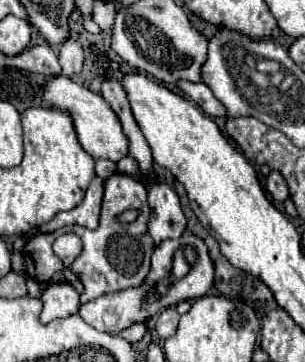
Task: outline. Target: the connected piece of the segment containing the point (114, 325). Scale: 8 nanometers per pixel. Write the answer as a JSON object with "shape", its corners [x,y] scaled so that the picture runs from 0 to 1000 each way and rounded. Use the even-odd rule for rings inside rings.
{"shape":[[[607,641],[593,657],[580,663],[534,663],[534,674],[508,680],[502,691],[502,707],[495,707],[495,746],[475,768],[475,779],[456,790],[456,796],[410,796],[410,801],[390,801],[390,807],[370,807],[370,812],[338,812],[285,840],[266,845],[259,867],[266,878],[298,895],[305,906],[331,912],[331,917],[357,917],[357,923],[384,923],[410,906],[423,906],[430,895],[449,895],[449,890],[489,890],[489,878],[515,873],[528,856],[567,845],[567,840],[587,840],[600,829],[639,829],[639,823],[659,823],[679,812],[679,801],[692,796],[698,785],[698,729],[685,718],[685,702],[679,702],[679,680],[666,663],[652,663],[646,652]],[[607,680],[633,680],[639,702],[646,702],[646,718],[639,729],[626,729],[626,746],[607,768],[580,773],[567,757],[561,757],[561,724],[567,724],[567,696],[580,685],[607,685]]]}

